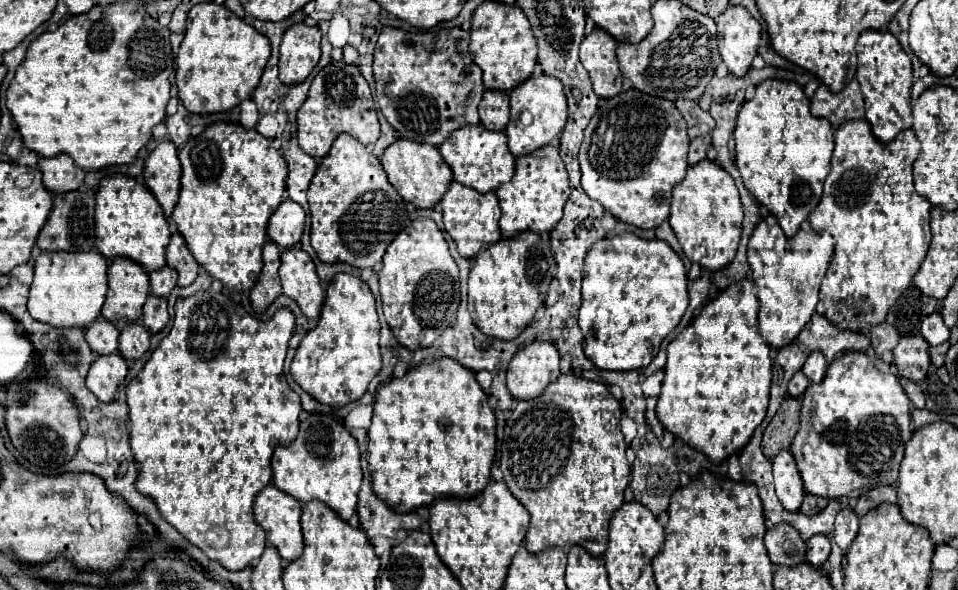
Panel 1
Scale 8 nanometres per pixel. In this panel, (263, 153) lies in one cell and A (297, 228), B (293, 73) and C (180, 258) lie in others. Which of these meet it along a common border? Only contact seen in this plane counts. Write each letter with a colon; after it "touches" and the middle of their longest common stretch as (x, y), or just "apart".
A: touches (269, 219)
B: apart
C: touches (189, 249)

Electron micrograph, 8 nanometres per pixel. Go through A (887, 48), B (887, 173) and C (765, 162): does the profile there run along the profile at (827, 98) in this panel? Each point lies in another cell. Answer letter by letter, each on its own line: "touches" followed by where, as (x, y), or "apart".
A: touches (862, 96)
B: touches (847, 120)
C: touches (820, 116)

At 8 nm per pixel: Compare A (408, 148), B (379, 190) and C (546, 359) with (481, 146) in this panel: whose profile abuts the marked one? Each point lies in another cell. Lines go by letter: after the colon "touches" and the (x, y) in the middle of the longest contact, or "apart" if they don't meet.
A: touches (445, 161)
B: apart
C: apart

